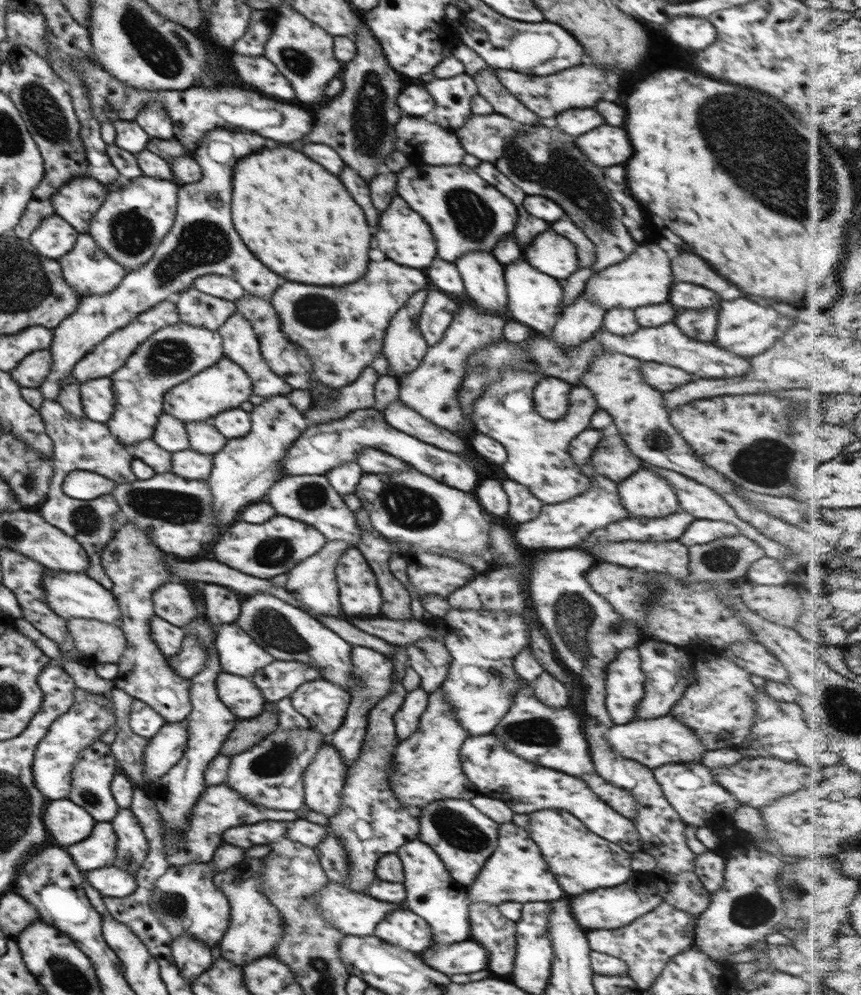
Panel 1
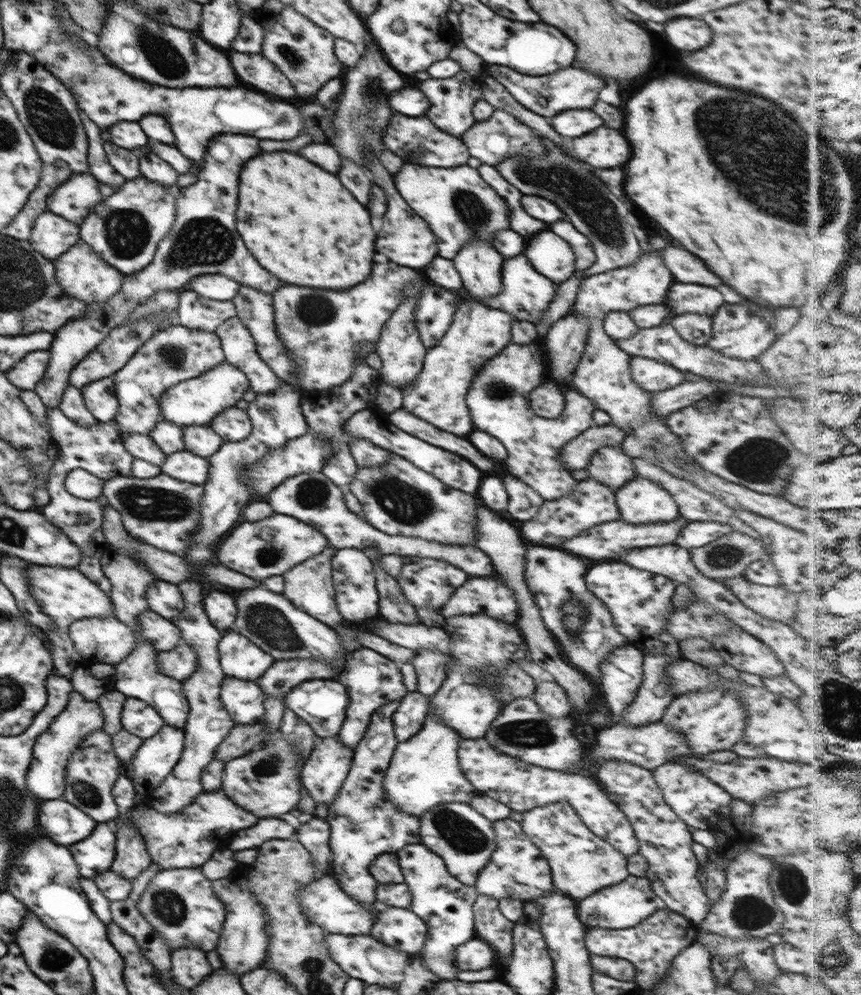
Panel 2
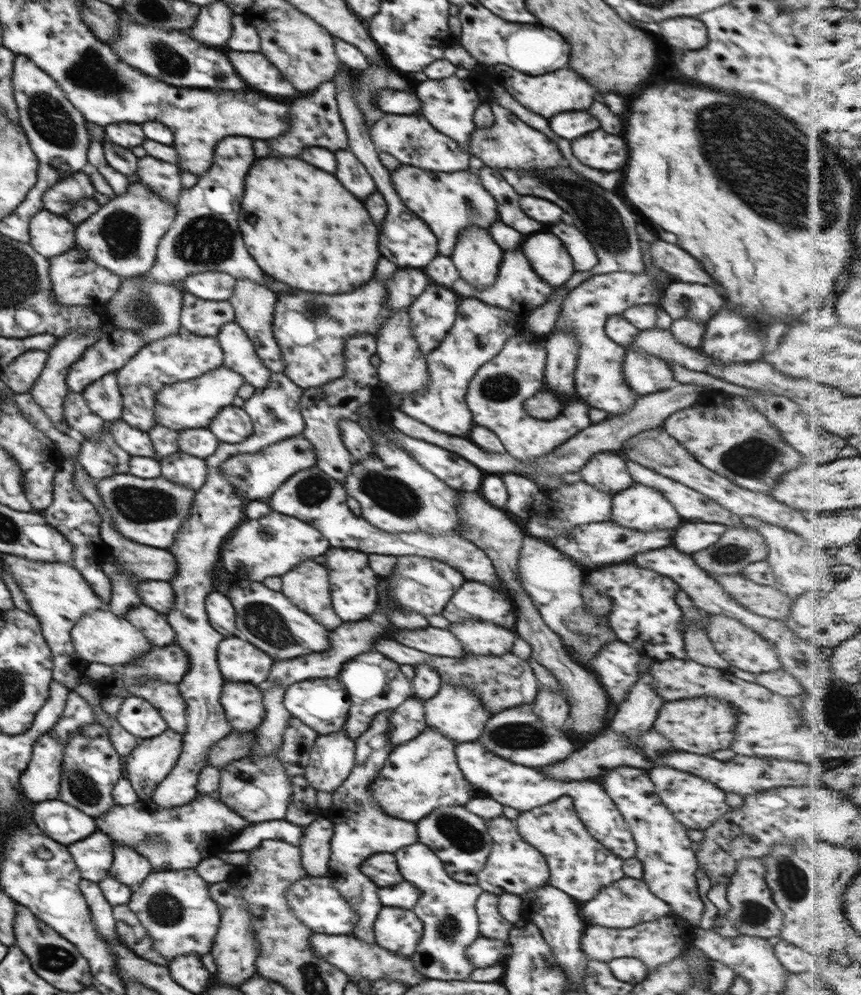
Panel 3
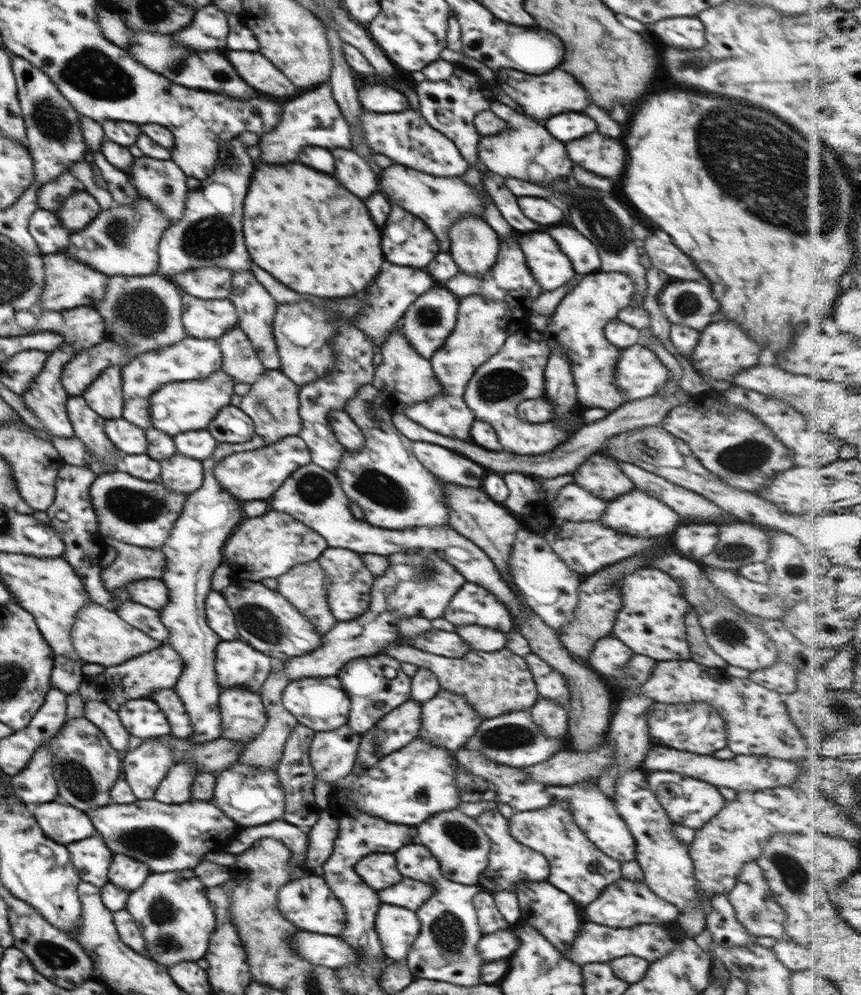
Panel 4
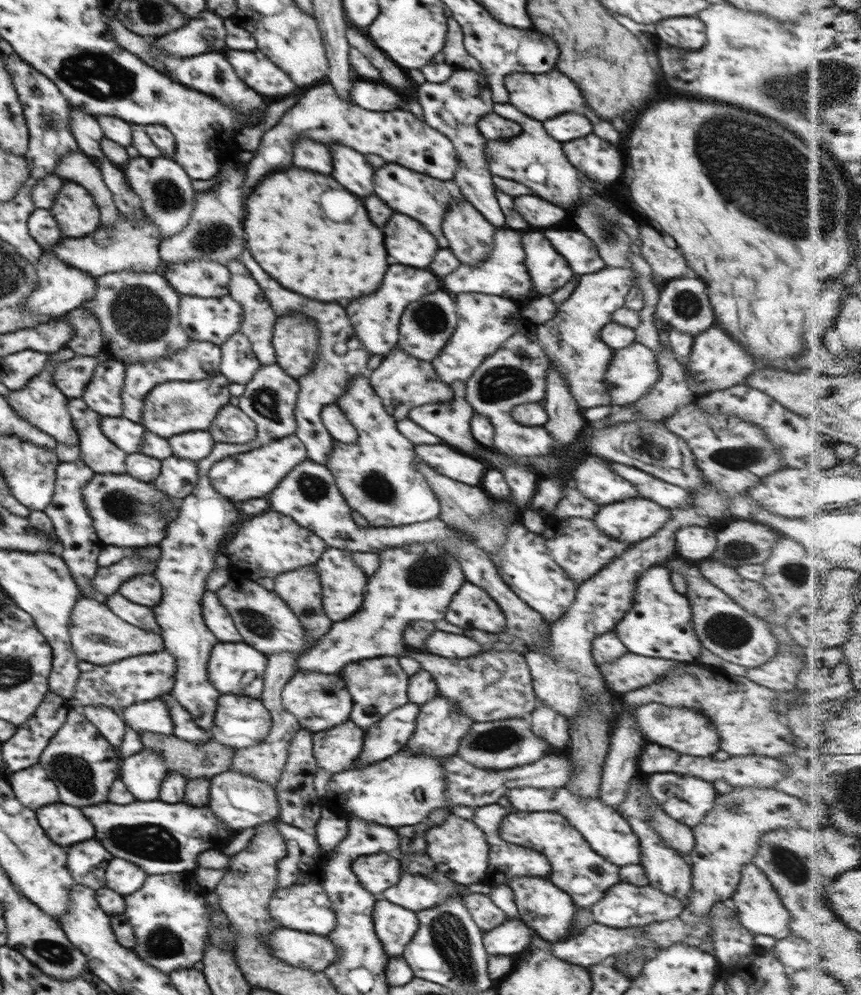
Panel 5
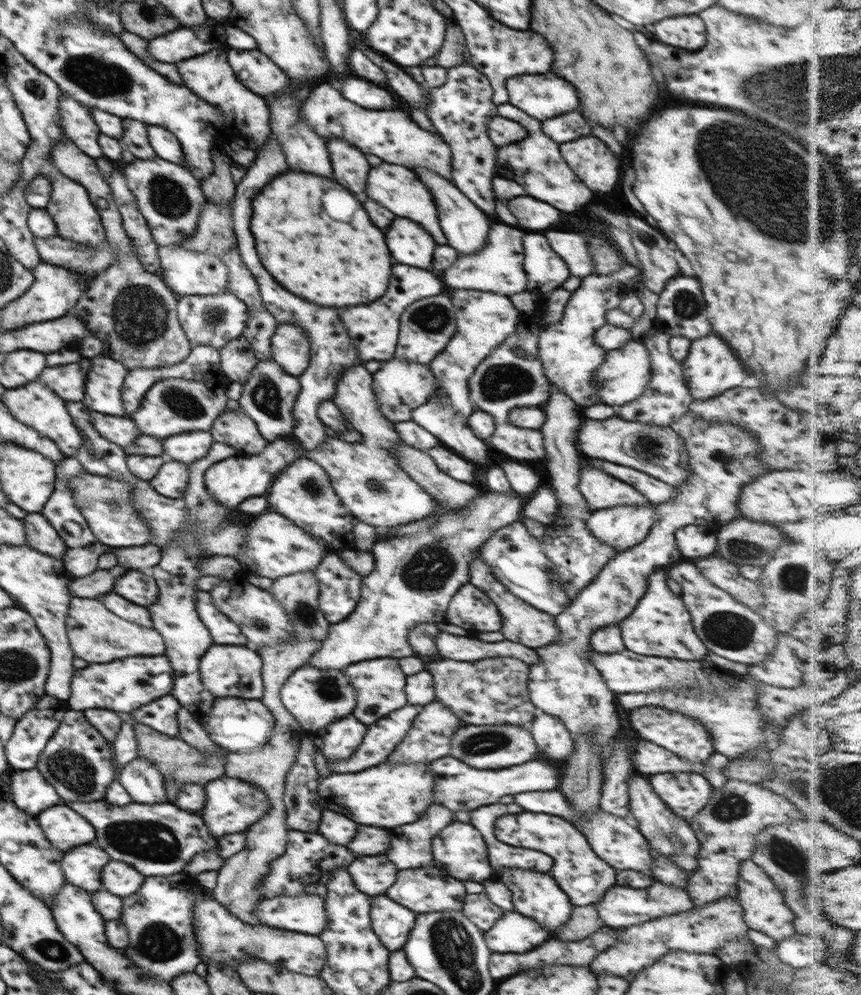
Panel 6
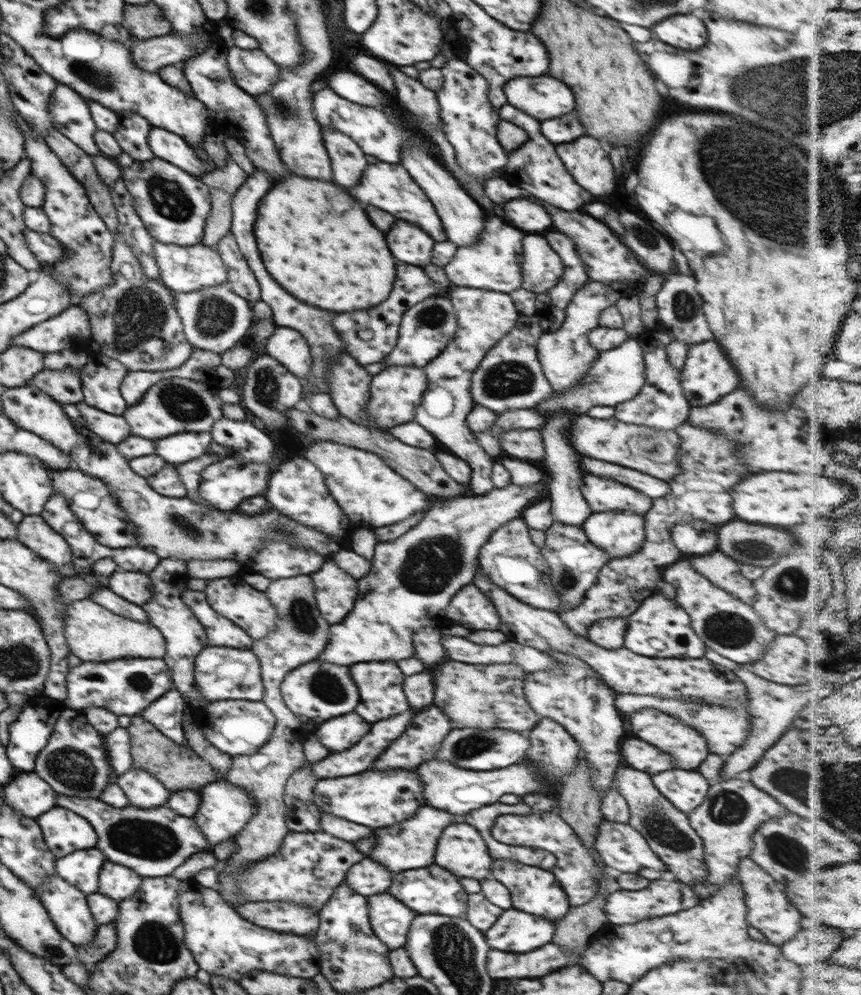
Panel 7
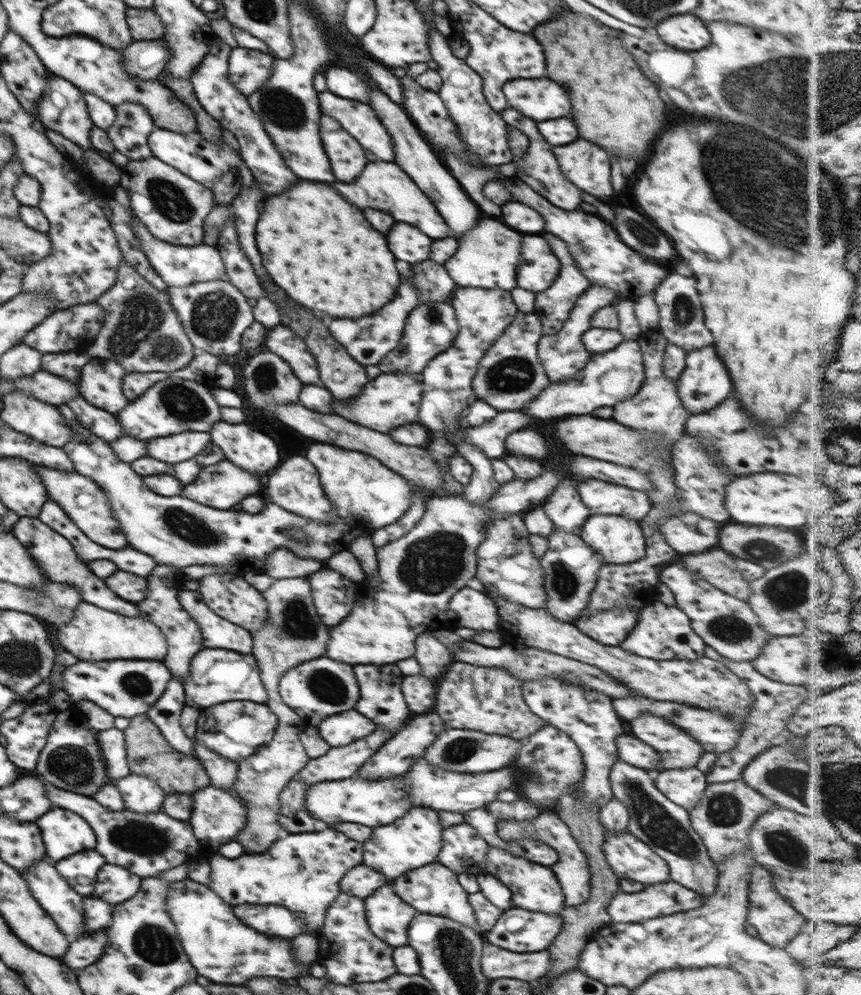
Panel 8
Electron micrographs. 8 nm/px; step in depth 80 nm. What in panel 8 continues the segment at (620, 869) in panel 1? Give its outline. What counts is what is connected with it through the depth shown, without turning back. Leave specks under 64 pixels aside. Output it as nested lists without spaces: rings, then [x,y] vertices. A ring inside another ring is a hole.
[[[541,809],[541,813],[532,818],[506,817],[498,823],[498,834],[505,841],[540,839],[545,845],[551,846],[559,854],[559,860],[551,866],[551,869],[560,883],[564,904],[578,906],[588,900],[591,893],[591,872],[589,871],[588,859],[572,836],[567,823],[553,810]]]

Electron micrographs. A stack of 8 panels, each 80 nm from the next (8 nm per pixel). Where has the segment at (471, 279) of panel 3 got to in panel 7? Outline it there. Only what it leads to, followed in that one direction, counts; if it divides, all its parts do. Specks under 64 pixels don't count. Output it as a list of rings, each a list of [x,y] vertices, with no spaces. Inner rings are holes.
[[[408,145],[401,150],[402,165],[408,174],[416,181],[416,184],[427,194],[432,204],[435,206],[438,216],[445,228],[447,239],[452,241],[456,246],[470,246],[474,244],[484,230],[484,218],[489,214],[474,200],[466,189],[460,184],[459,180],[453,176],[448,169],[423,151],[416,145]]]

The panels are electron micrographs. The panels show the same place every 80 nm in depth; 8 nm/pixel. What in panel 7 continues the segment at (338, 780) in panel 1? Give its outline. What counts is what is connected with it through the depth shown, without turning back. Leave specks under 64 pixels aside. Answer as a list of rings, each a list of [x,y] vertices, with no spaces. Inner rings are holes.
[[[354,711],[324,721],[314,733],[330,751],[346,752],[364,734],[368,734],[371,724]]]

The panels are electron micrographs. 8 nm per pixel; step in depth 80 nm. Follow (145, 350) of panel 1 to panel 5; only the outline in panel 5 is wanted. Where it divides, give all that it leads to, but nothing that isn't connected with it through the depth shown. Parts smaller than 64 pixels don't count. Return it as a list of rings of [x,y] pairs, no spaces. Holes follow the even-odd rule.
[[[190,340],[189,345],[168,358],[147,360],[140,364],[130,364],[125,370],[124,386],[121,390],[123,400],[123,417],[141,424],[147,394],[156,386],[168,381],[196,381],[213,378],[220,372],[221,348],[214,343],[203,340]]]

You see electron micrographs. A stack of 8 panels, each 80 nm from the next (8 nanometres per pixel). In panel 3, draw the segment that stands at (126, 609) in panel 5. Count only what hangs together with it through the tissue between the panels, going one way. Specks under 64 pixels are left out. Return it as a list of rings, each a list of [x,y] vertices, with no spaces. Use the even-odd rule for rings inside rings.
[[[142,604],[130,609],[125,619],[140,630],[153,647],[164,648],[175,643],[176,633],[165,615],[149,606]]]

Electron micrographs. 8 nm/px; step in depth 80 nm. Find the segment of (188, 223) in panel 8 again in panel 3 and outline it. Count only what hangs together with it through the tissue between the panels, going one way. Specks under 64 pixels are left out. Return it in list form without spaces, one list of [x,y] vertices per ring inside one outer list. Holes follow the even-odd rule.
[[[144,156],[137,160],[134,178],[137,178],[148,190],[155,192],[160,199],[176,205],[183,191],[181,172],[176,164]]]

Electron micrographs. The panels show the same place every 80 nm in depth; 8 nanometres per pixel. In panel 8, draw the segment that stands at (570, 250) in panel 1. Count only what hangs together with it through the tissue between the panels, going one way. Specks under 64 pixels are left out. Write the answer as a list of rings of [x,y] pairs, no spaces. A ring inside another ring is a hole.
[[[526,236],[522,240],[522,252],[517,266],[517,286],[535,293],[546,290],[557,279],[560,270],[558,260],[544,238]]]

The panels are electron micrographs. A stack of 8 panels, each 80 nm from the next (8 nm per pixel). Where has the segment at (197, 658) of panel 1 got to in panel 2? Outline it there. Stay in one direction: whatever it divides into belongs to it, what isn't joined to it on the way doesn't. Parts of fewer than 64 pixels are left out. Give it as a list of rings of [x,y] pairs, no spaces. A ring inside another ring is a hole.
[[[184,640],[176,648],[157,652],[157,667],[162,674],[183,681],[197,667],[197,656]]]

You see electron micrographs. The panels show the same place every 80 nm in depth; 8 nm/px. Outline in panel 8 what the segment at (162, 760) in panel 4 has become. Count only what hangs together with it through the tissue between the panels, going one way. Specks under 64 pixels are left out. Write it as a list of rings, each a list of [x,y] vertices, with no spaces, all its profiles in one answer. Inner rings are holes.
[[[130,774],[118,780],[115,787],[124,799],[125,809],[138,814],[160,811],[168,795],[154,780],[138,774]]]

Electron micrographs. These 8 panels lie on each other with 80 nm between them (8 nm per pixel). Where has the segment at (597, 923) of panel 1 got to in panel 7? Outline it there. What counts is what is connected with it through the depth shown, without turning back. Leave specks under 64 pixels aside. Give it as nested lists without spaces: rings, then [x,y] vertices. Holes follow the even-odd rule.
[[[662,879],[652,880],[642,890],[617,889],[608,895],[604,912],[609,920],[608,925],[634,924],[652,917],[676,914],[677,912],[692,908],[699,904],[699,896],[695,890],[680,881],[668,881]]]

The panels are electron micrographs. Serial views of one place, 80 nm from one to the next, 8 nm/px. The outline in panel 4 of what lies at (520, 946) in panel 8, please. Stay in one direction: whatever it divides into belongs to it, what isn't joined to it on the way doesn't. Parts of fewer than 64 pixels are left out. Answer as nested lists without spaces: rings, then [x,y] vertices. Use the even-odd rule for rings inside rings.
[[[508,927],[490,934],[483,934],[477,949],[484,962],[508,959],[518,950],[521,940],[514,929]]]

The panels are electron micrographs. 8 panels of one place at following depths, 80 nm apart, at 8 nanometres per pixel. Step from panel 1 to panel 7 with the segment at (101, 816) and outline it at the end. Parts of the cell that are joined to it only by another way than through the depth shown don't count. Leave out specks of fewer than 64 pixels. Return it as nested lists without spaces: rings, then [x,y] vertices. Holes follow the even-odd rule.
[[[66,710],[59,716],[46,746],[37,756],[33,771],[60,794],[98,799],[100,793],[110,785],[112,767],[107,757],[104,736],[92,725],[89,730],[84,730],[80,726],[80,715],[79,711],[78,718],[74,718],[73,711]]]

